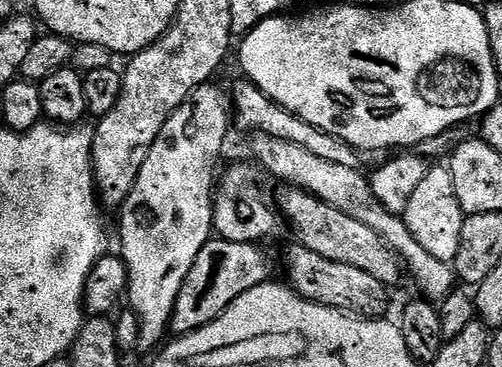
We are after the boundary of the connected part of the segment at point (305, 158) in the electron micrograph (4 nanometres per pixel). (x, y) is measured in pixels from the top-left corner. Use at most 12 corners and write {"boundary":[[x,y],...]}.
{"boundary":[[269,134],[252,151],[274,178],[374,229],[428,301],[458,280],[386,210],[359,170]]}

